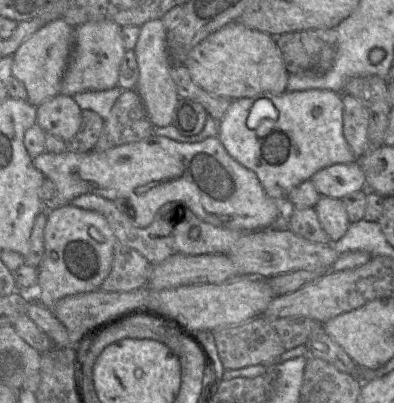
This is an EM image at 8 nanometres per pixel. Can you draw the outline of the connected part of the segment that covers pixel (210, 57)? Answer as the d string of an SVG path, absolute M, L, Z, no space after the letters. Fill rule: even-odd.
M234 21L197 44L183 64L192 80L211 95L238 99L262 92L280 94L287 91L289 73L275 39L276 36Z

